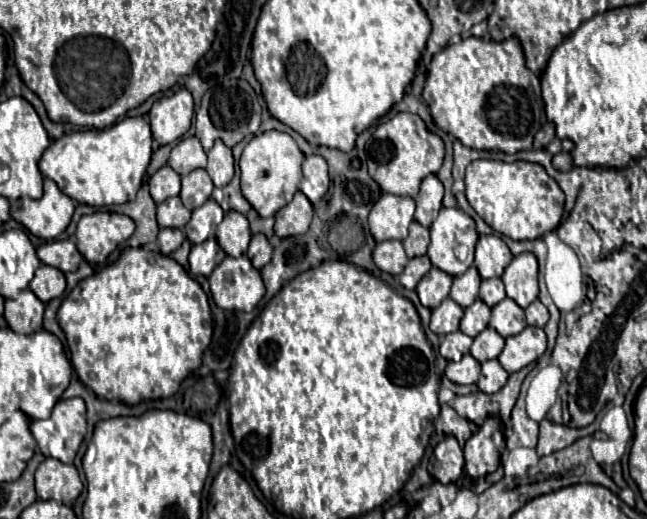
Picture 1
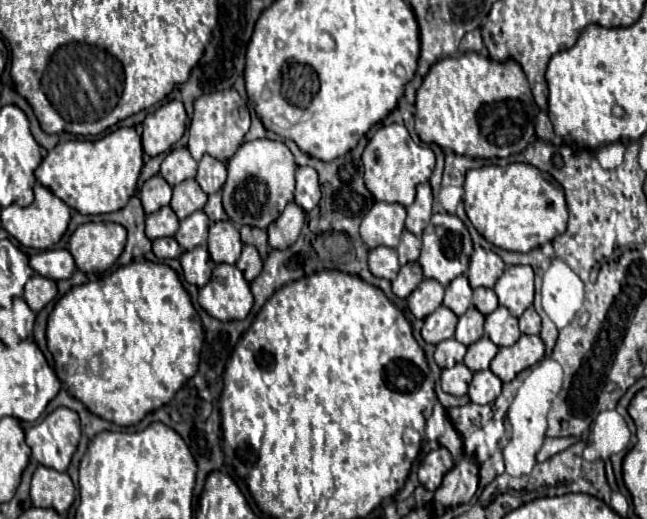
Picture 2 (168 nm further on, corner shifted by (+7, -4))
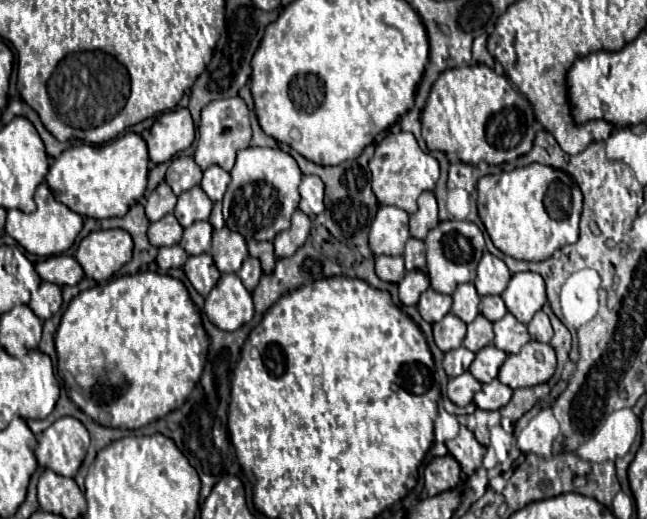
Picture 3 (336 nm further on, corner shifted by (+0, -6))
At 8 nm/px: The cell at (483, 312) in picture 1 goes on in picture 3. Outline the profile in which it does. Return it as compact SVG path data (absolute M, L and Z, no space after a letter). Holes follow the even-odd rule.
M477 315L471 325L467 325L467 337L465 337L465 347L477 353L479 349L487 347L493 343L493 327L491 321L487 321L483 315Z

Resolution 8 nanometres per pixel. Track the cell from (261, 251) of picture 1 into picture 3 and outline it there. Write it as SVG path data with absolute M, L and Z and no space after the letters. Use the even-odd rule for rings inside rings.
M249 257L247 261L243 261L243 265L241 265L241 269L237 271L237 275L239 275L239 279L243 281L245 289L247 289L247 291L253 291L253 289L257 287L257 283L259 283L263 271L261 271L259 261L253 259L253 257Z

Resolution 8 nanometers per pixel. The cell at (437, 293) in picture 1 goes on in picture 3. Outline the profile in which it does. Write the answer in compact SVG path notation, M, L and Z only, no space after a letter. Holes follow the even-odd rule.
M427 289L417 303L417 309L427 323L437 323L451 311L451 297Z

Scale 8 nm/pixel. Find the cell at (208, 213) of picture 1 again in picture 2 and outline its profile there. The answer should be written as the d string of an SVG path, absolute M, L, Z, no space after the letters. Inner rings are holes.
M196 211L196 213L192 213L192 215L188 215L186 219L180 221L180 229L174 237L176 237L176 241L180 243L182 249L190 251L198 245L206 245L208 227L210 227L208 215L204 211Z

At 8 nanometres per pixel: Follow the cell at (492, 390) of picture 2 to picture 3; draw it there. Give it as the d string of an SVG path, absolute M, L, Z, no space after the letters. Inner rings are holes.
M495 379L495 381L483 385L479 389L479 393L475 393L473 403L483 411L497 411L509 403L511 395L513 395L513 389L503 385L499 379Z

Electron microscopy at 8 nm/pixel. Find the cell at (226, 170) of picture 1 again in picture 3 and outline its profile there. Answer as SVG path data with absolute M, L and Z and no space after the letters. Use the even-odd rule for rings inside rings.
M213 165L209 167L205 173L203 173L203 181L201 181L201 189L207 193L207 197L211 201L221 201L223 195L225 195L225 189L229 185L231 177L227 171L223 171L219 165Z

